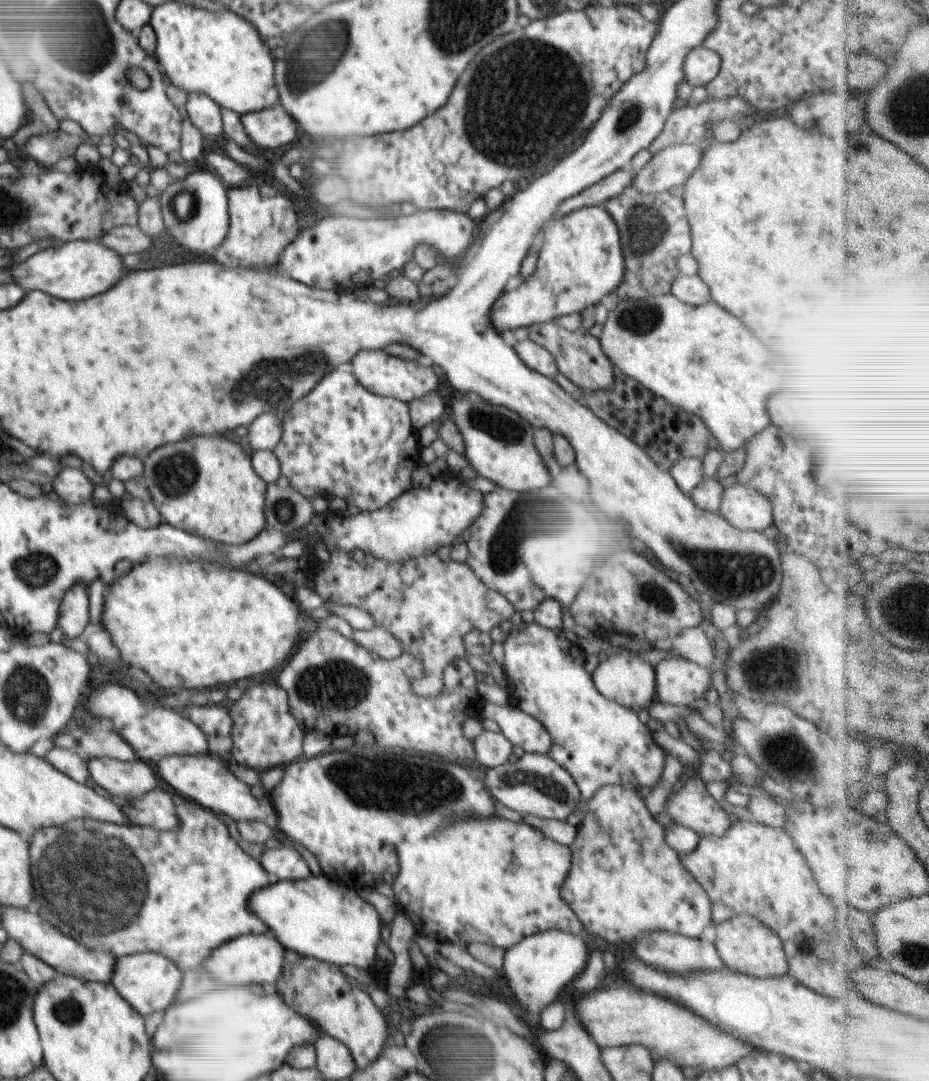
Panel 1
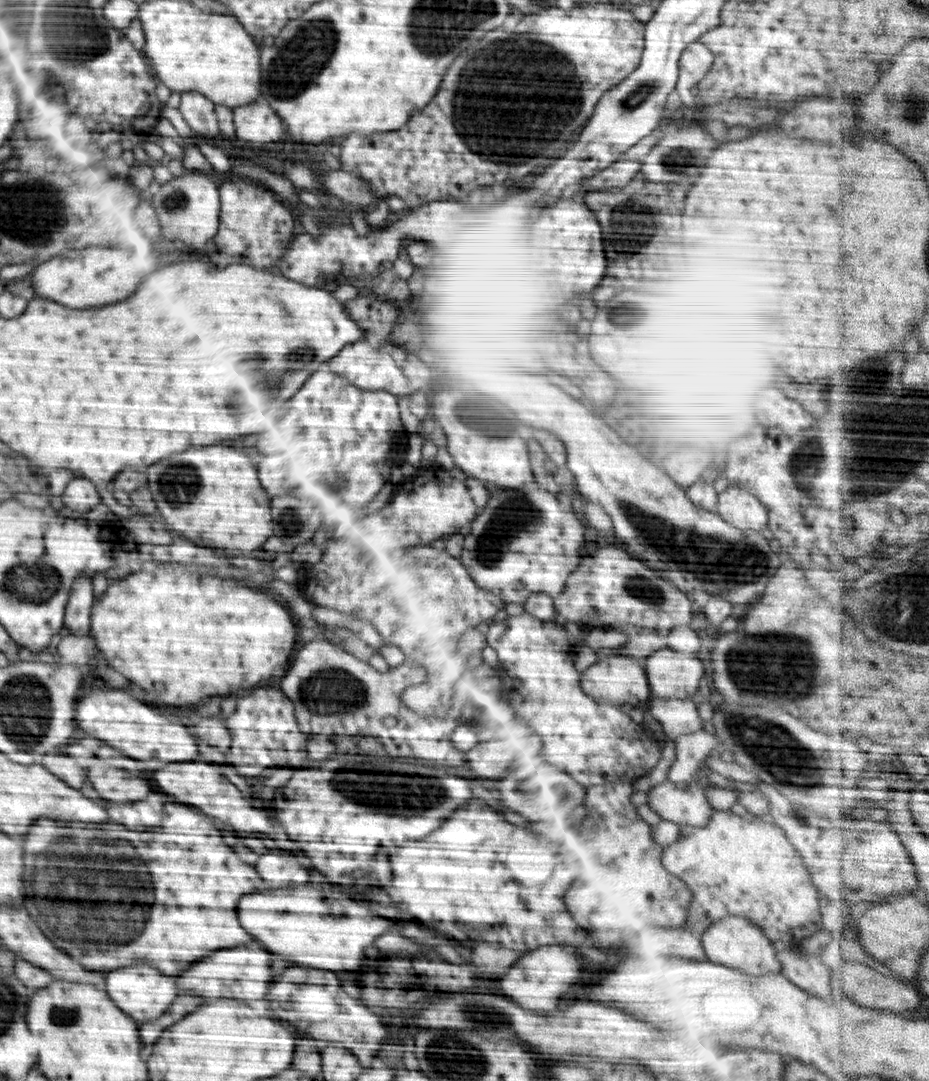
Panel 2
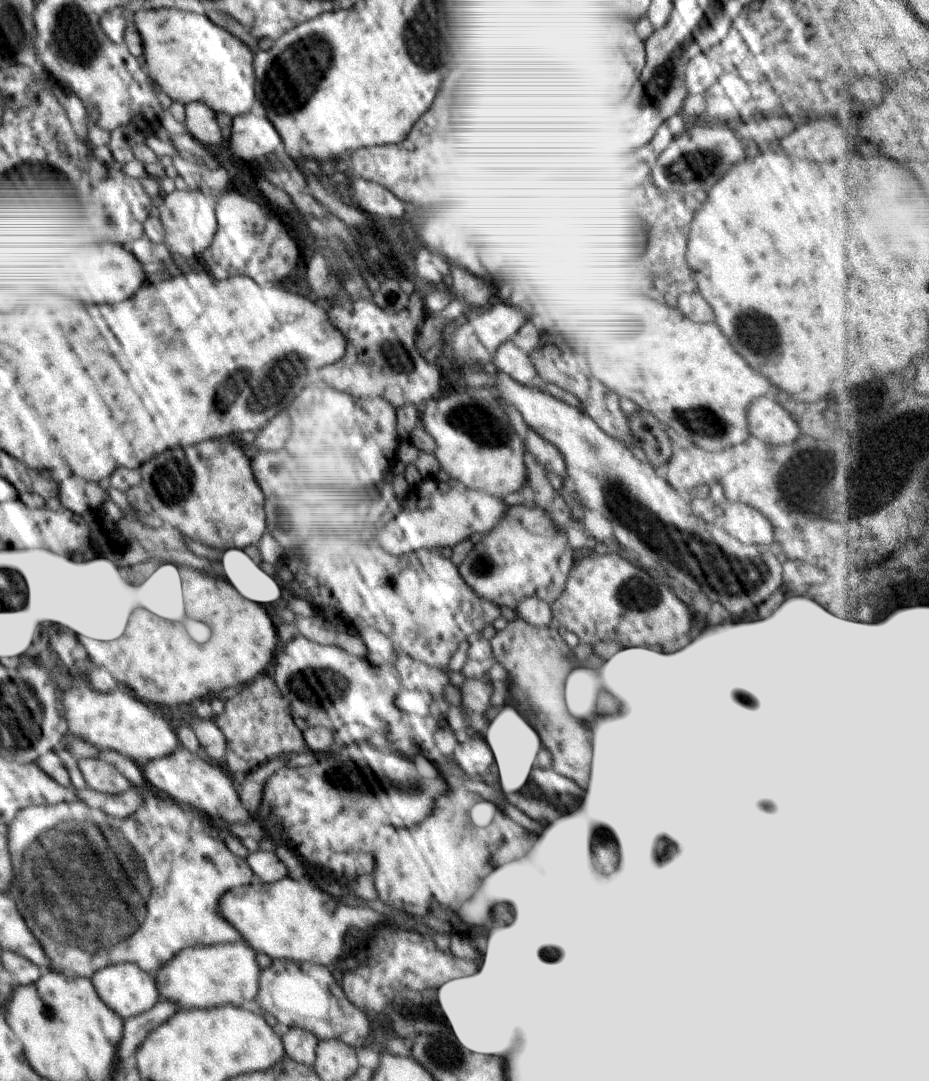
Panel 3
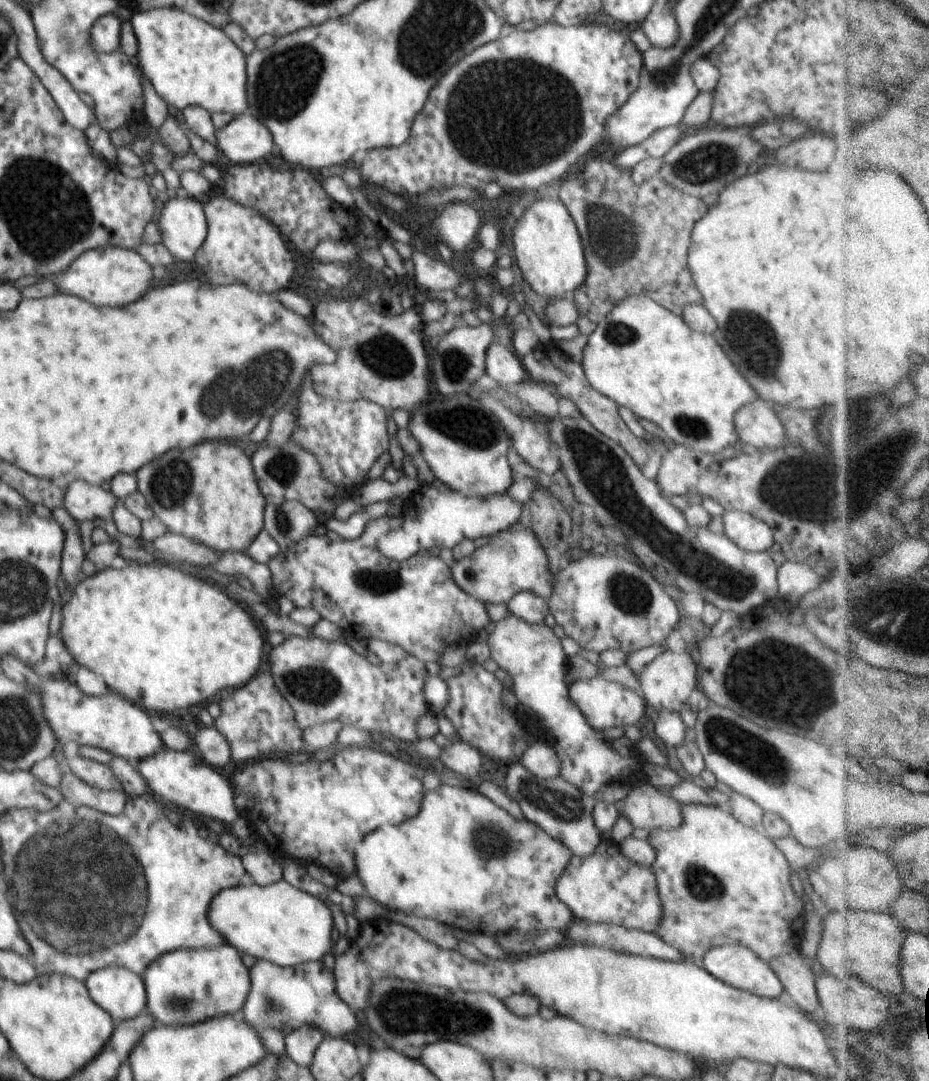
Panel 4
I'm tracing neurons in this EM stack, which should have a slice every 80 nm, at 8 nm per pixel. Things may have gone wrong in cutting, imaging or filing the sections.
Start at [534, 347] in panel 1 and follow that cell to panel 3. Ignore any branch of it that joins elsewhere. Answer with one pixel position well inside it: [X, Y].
[509, 359]

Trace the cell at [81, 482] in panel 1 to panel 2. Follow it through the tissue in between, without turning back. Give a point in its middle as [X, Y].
[80, 496]

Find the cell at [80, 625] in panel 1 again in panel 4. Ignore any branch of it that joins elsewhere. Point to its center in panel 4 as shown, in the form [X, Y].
[72, 572]

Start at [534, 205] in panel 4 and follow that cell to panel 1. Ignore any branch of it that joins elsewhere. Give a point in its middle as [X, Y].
[581, 261]

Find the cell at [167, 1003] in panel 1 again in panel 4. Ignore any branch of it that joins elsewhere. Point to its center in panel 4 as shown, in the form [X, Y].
[121, 993]

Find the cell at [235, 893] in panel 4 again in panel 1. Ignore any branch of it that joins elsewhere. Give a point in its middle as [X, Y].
[315, 918]

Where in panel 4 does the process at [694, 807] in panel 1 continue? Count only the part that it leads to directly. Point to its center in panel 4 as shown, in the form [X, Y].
[645, 808]

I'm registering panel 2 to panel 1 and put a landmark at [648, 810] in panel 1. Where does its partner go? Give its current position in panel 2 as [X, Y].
[643, 803]

